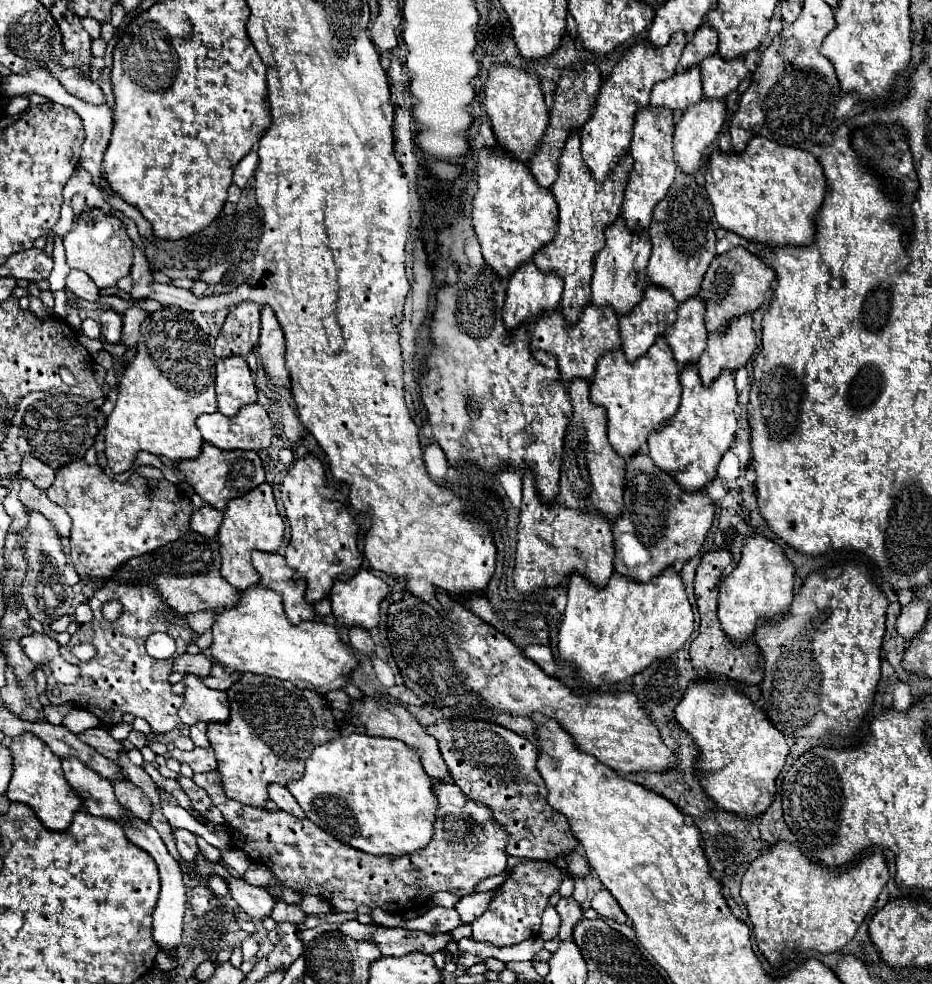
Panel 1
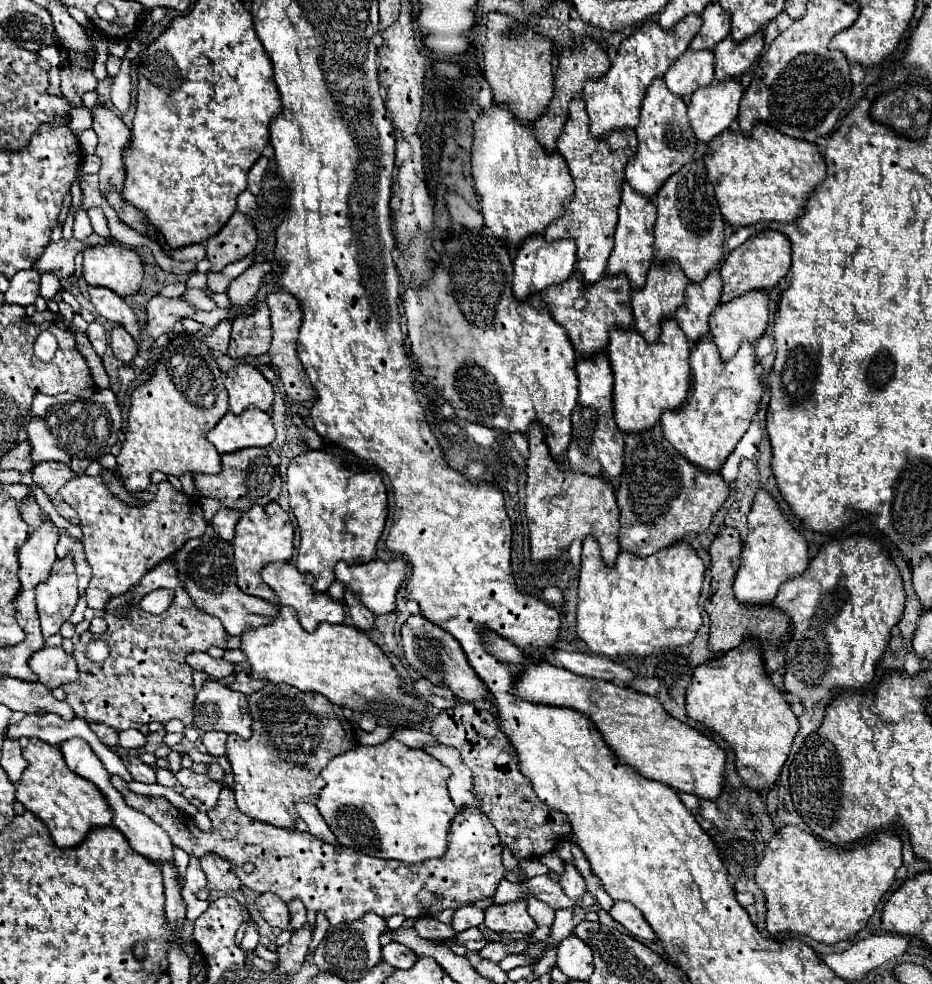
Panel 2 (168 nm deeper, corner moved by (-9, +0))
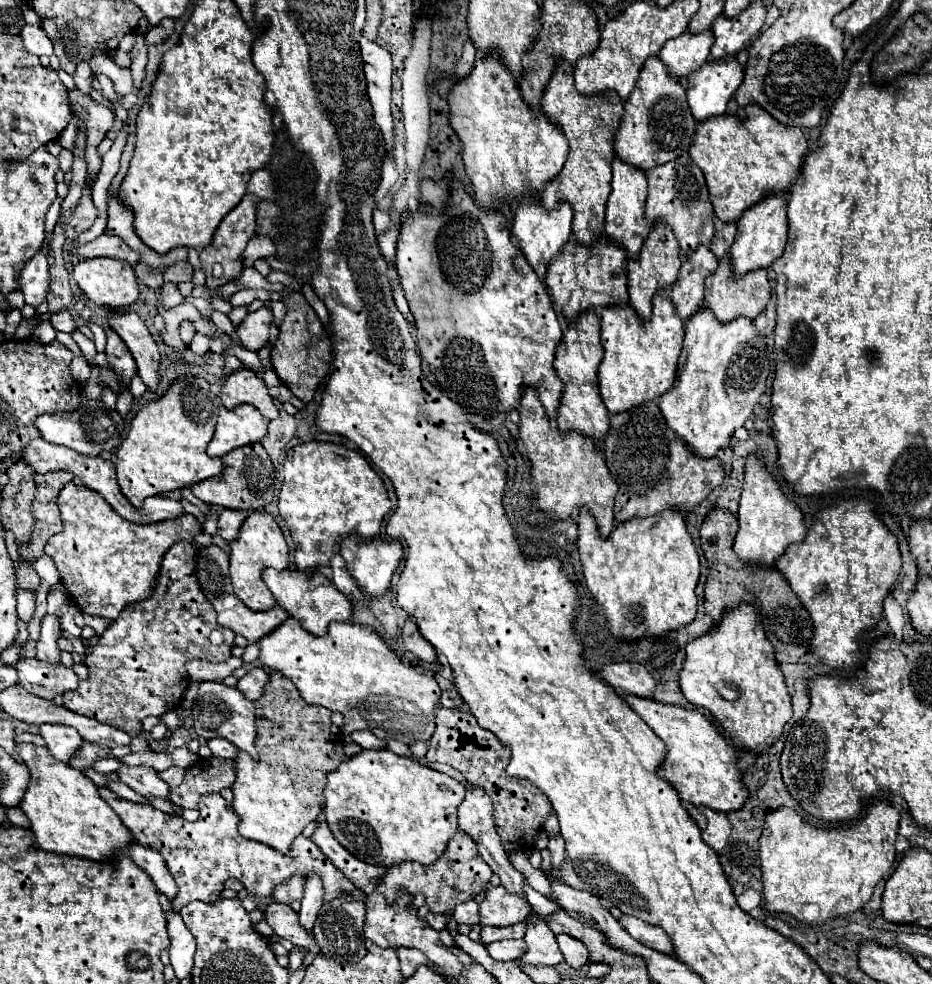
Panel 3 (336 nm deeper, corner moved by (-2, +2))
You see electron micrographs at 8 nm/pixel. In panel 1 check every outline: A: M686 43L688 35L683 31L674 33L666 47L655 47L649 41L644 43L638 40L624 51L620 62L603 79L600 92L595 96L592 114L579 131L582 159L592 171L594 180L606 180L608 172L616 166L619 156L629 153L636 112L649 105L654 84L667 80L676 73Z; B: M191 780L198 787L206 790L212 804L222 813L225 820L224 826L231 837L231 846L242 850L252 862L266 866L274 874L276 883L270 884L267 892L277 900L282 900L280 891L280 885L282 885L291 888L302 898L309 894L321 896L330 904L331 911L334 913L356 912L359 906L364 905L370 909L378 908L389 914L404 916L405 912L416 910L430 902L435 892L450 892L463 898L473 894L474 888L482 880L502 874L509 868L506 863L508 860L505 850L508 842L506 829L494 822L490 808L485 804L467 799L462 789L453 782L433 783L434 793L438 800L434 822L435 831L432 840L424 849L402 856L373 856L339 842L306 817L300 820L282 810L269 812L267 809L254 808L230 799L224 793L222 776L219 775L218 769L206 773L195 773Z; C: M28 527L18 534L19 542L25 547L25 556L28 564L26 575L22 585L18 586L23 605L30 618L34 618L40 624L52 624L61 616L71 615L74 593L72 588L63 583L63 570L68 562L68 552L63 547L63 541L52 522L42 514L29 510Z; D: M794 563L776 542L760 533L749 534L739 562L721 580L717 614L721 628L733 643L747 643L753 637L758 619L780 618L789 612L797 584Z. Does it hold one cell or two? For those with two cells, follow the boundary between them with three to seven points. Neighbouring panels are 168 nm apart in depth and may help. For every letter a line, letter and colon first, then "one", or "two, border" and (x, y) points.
A: one
B: one
C: one
D: one

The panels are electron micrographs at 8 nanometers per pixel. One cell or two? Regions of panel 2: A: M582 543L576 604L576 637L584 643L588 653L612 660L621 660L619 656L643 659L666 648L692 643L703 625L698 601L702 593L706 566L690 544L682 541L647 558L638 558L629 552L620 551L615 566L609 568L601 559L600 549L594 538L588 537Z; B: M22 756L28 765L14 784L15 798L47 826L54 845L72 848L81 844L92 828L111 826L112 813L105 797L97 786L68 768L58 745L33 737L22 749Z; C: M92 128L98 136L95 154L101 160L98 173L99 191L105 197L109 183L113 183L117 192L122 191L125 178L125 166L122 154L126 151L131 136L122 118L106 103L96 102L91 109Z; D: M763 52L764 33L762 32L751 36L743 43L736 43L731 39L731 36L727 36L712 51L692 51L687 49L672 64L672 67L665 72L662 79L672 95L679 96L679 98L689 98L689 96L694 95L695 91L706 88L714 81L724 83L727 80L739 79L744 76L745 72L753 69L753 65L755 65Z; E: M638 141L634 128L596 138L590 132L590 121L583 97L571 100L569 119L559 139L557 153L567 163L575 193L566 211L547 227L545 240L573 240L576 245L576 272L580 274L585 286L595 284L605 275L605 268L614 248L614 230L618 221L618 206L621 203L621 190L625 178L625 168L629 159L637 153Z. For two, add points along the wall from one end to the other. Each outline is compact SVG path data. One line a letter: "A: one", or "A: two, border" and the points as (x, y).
A: one
B: one
C: one
D: two, border (712, 51), (713, 66), (714, 80)
E: one

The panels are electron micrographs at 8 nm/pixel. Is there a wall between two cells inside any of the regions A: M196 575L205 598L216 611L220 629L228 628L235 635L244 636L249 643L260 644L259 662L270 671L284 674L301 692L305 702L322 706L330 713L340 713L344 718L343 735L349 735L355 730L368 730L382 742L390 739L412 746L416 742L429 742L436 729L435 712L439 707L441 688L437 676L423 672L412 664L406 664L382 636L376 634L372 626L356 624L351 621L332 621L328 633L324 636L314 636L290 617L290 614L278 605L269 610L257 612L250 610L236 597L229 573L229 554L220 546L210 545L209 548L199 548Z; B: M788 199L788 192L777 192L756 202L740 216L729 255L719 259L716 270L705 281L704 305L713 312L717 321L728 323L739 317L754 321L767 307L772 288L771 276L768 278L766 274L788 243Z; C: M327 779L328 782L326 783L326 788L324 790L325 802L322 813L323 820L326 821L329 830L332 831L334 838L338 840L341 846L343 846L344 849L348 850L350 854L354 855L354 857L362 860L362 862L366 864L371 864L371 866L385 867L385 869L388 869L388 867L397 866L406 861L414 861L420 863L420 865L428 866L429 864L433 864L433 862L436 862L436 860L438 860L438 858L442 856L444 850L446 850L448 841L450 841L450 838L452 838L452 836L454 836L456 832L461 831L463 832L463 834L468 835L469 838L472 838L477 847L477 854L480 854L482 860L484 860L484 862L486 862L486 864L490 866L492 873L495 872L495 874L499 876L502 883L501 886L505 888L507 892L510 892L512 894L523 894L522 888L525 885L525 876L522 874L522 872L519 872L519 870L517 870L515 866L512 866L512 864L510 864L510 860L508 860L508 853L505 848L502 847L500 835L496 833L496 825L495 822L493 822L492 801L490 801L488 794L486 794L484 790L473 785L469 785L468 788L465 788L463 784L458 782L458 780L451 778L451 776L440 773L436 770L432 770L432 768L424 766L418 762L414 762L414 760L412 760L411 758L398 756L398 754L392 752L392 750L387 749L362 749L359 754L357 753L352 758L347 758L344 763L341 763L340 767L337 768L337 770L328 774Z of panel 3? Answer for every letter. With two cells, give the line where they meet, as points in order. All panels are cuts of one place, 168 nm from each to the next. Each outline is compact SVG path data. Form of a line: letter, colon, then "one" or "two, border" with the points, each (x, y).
A: two, border (289, 617), (272, 630), (256, 642)
B: two, border (729, 255), (732, 272), (736, 276), (741, 276), (757, 268), (765, 268), (768, 271)
C: two, border (467, 788), (456, 810), (459, 830)

